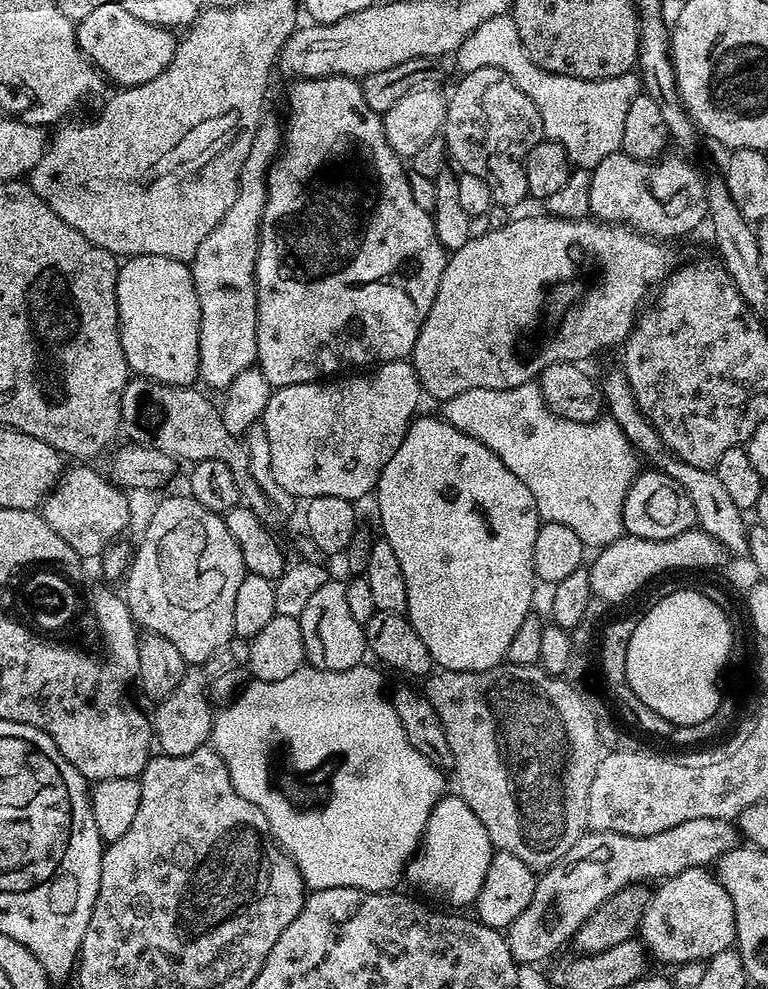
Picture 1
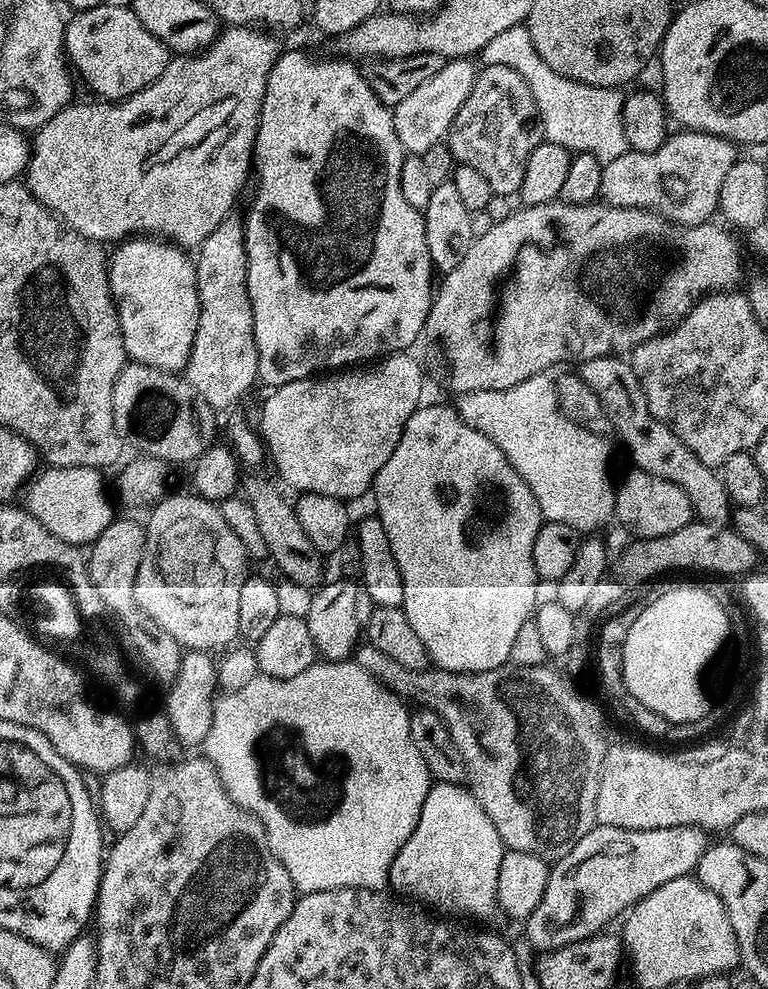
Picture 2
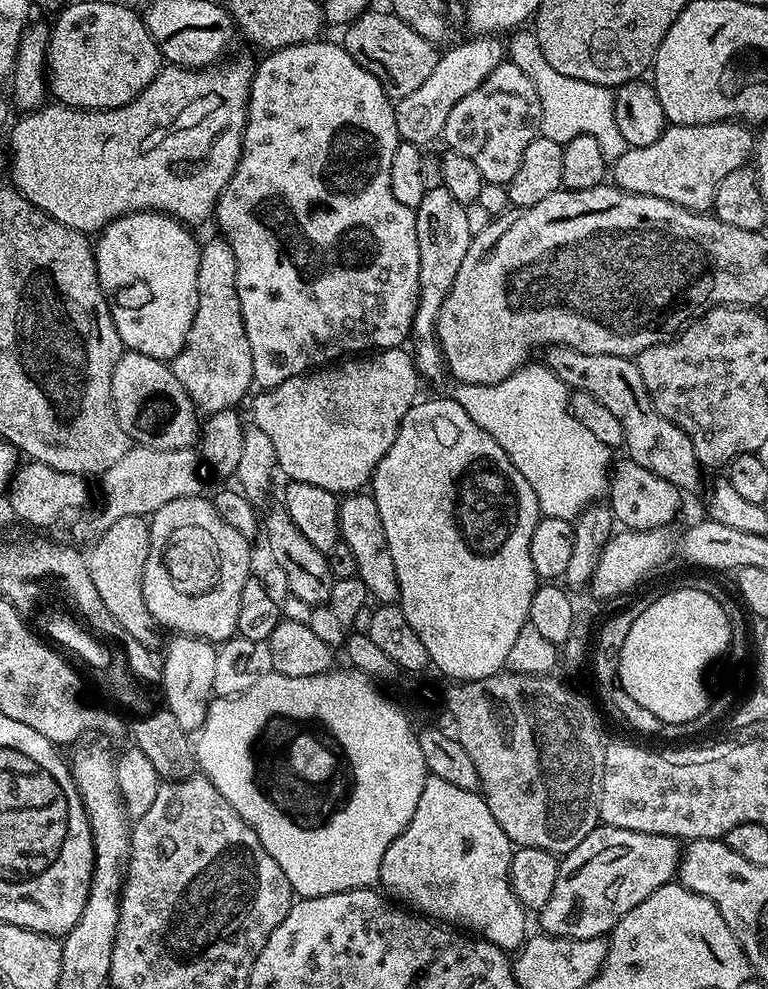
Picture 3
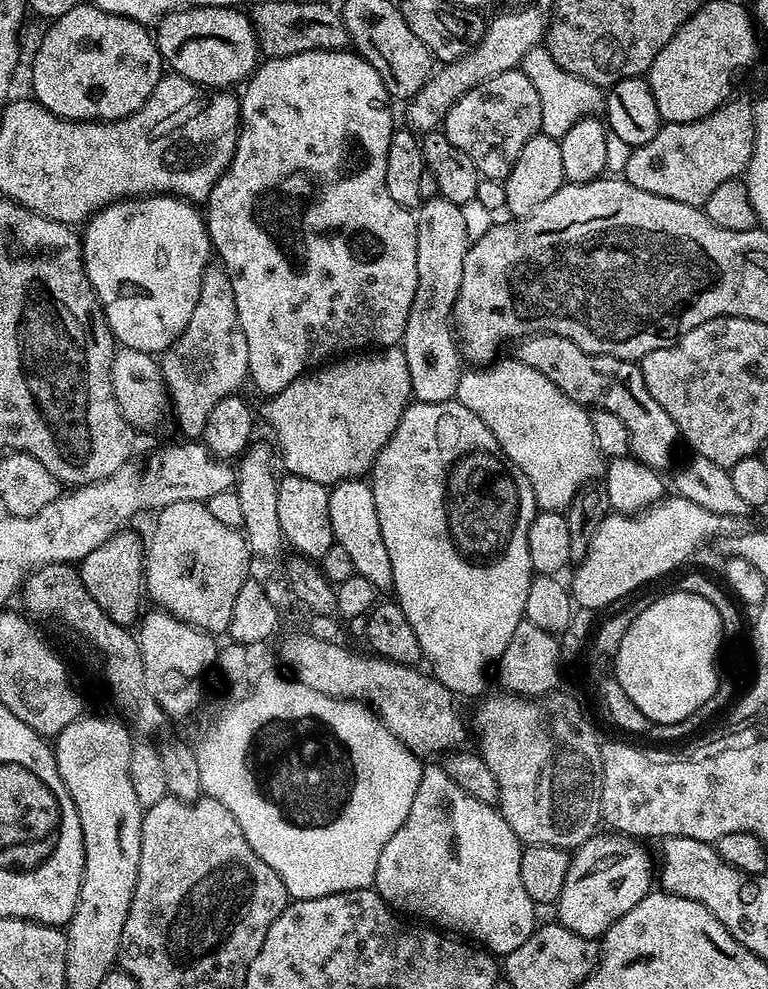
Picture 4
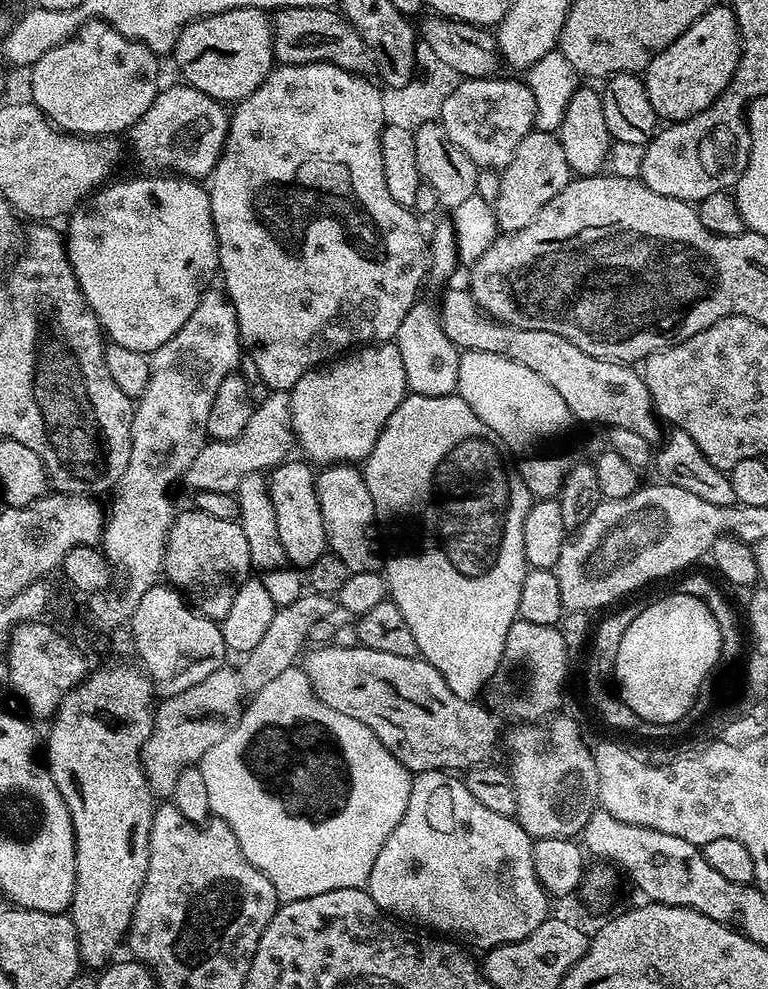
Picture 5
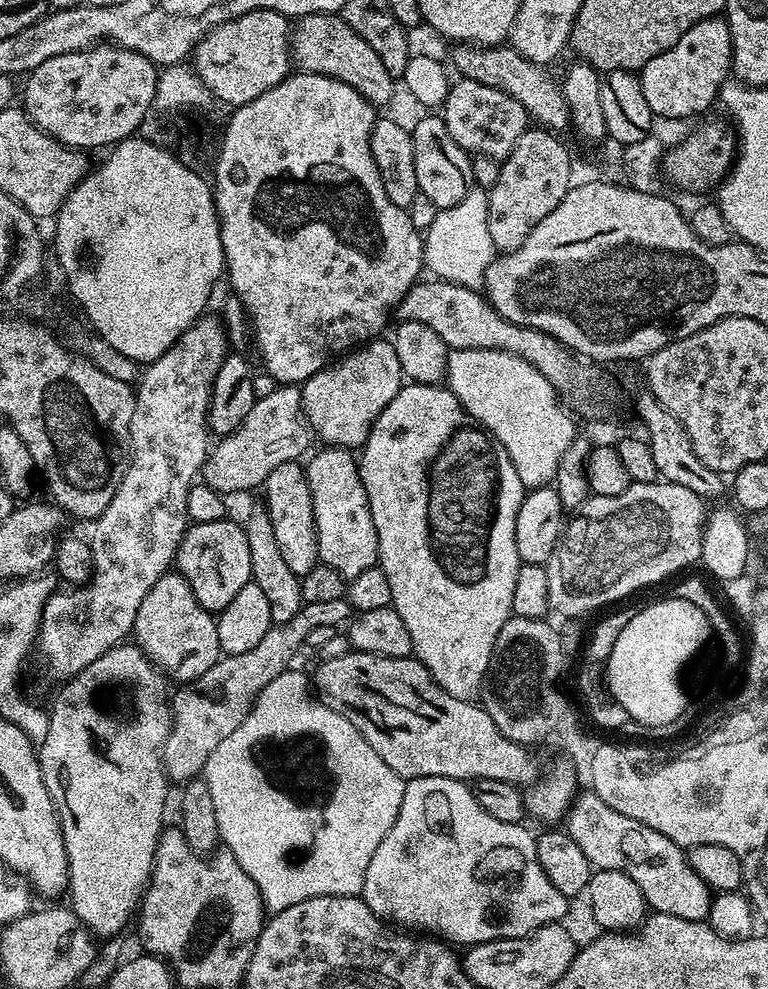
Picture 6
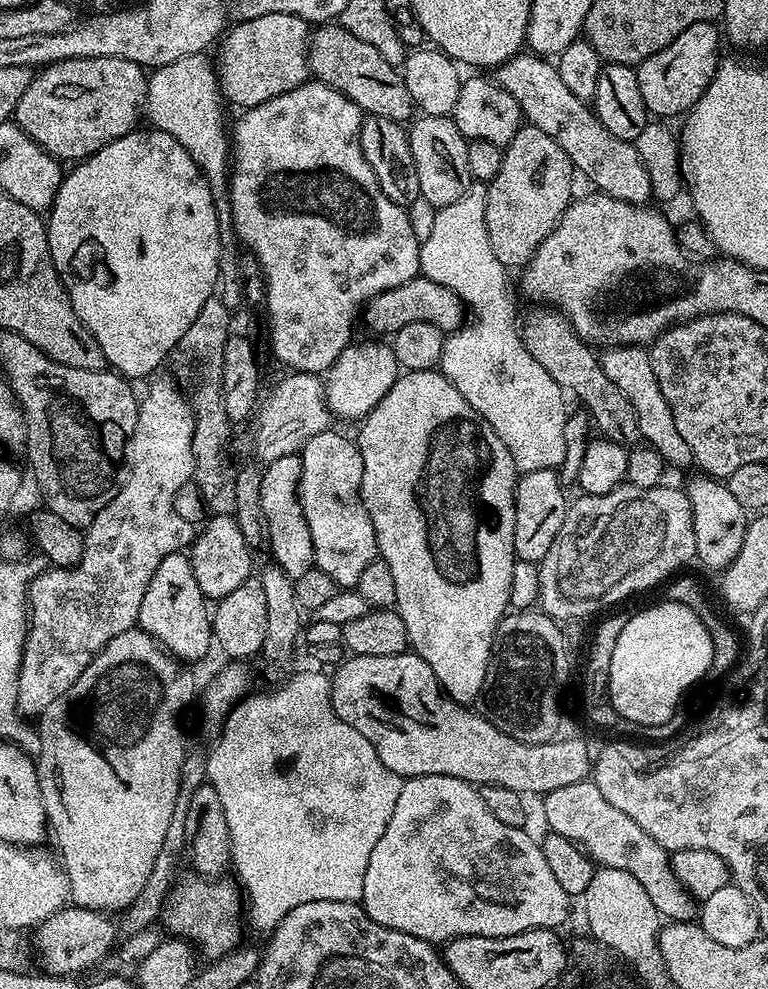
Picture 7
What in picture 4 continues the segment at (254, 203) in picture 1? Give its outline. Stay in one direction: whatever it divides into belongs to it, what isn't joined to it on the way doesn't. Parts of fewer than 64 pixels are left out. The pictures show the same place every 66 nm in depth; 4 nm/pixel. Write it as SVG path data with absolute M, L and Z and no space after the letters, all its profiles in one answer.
M209 266L204 271L202 286L198 294L198 306L194 306L194 314L190 314L190 322L186 322L186 330L159 357L160 369L164 382L168 386L171 407L176 420L185 432L185 437L203 437L206 418L222 398L241 391L240 387L248 380L248 351L246 350L246 334L242 334L242 326L238 322L238 306L234 306L234 286L230 286L230 278L223 267Z

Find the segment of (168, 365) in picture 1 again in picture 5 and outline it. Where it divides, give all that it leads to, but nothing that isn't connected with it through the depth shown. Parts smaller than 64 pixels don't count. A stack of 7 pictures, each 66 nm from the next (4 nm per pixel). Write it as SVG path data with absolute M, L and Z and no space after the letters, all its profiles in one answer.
M175 174L140 175L144 176L132 176L129 180L113 179L111 182L105 183L91 198L83 201L80 207L67 217L66 243L70 266L74 270L74 278L78 278L78 286L86 298L86 302L94 310L100 327L104 329L105 337L111 343L126 346L126 350L150 354L154 350L158 350L158 346L162 346L162 342L170 342L170 338L174 338L174 334L178 334L178 330L182 330L182 326L186 326L186 318L190 318L190 314L194 314L194 306L198 306L201 294L206 291L206 285L209 283L207 280L212 275L214 277L217 275L220 259L218 258L218 242L214 234L214 218L210 214L210 198L207 187L191 178Z

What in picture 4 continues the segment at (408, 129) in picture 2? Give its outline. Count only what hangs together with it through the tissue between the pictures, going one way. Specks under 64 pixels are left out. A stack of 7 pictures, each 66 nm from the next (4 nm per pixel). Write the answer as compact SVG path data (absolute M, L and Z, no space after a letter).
M516 8L513 12L504 12L501 16L489 19L484 39L472 51L462 58L437 67L422 90L407 101L407 127L417 134L437 131L443 125L446 114L462 94L484 80L494 78L494 74L508 72L511 68L520 68L525 54L543 41L546 31L546 12L540 8Z

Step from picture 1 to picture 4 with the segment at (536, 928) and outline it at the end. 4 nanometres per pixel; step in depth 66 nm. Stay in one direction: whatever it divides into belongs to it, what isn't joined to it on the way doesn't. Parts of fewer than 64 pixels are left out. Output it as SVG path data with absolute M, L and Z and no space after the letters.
M597 834L591 836L586 843L571 853L572 861L566 870L566 880L562 882L562 892L554 905L555 919L566 929L579 936L589 938L603 937L605 930L626 910L634 910L638 902L647 896L654 884L654 860L648 857L648 852L643 848L643 843L637 842L633 837L619 834Z

